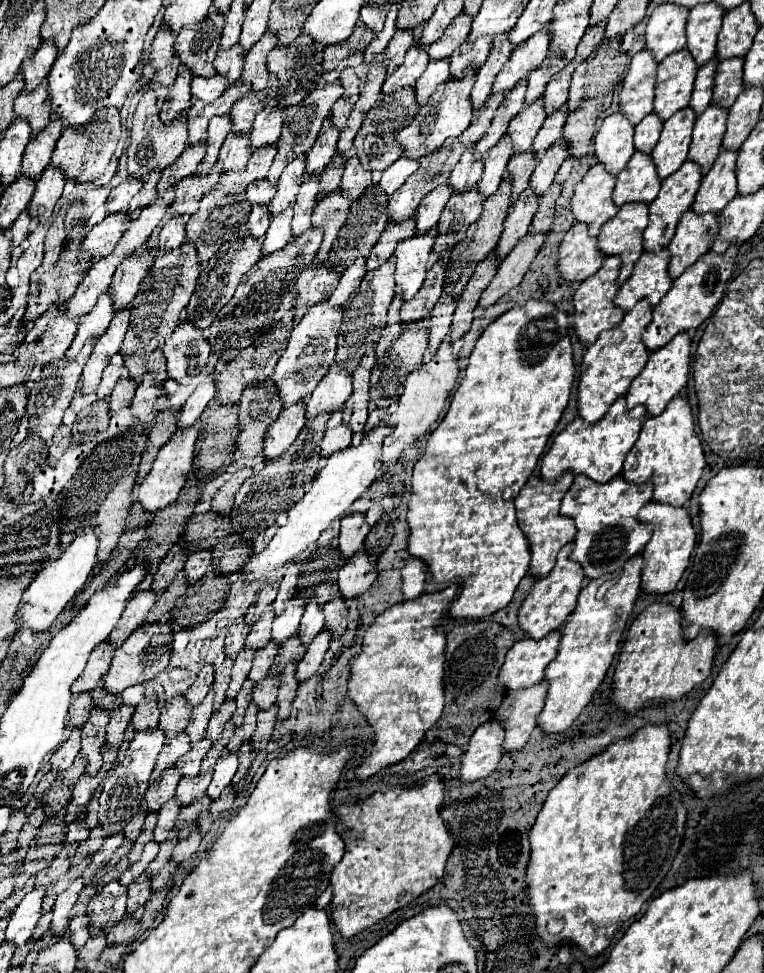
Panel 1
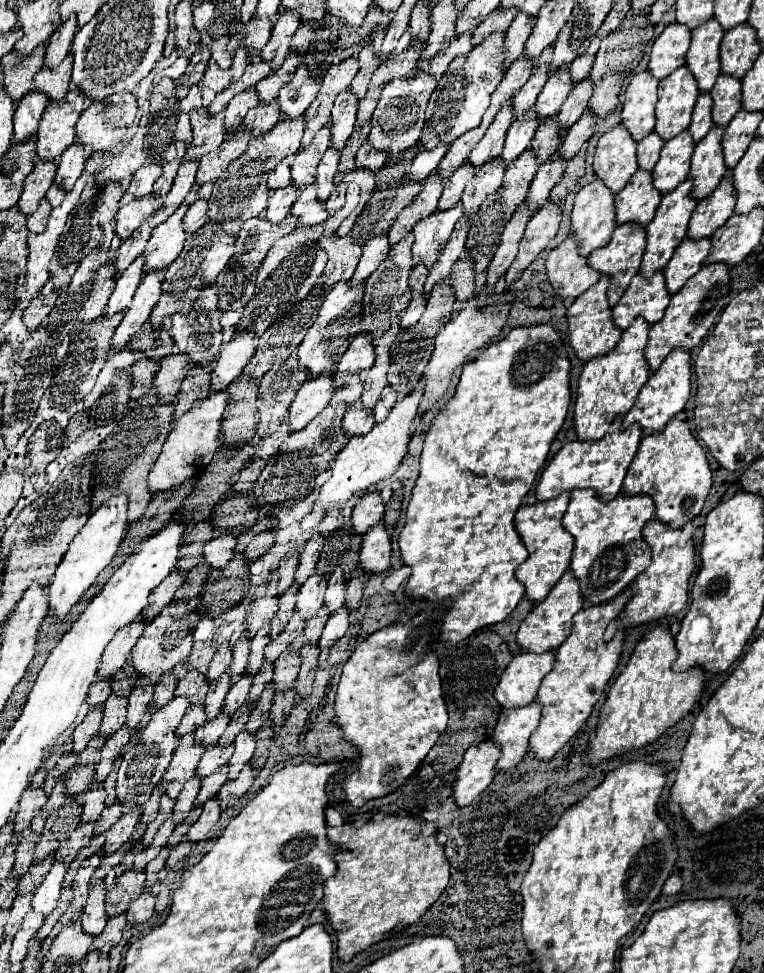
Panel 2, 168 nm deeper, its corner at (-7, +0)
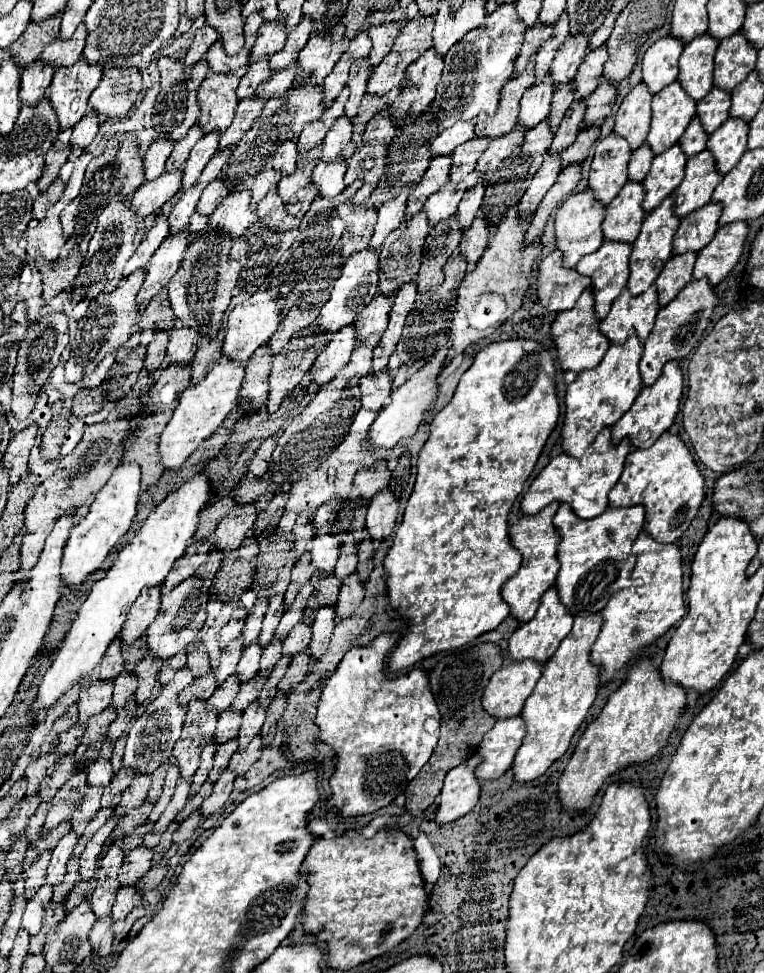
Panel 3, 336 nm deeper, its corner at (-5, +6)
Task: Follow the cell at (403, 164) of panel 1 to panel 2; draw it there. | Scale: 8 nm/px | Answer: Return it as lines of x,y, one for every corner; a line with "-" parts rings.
442,144
440,148
418,152
418,154
414,156
414,160
412,160
408,180
412,180
412,182
424,182
424,180
434,172
434,168
438,166
438,162
442,160
442,156
444,156
446,150
448,150
448,146

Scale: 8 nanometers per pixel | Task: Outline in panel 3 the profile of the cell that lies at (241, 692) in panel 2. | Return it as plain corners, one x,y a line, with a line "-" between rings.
254,640
250,646
244,648
244,654
238,662
238,668
236,668
236,674
240,678
240,682
248,682
250,678
254,678
260,670
260,656
262,656
262,648
260,648
260,642

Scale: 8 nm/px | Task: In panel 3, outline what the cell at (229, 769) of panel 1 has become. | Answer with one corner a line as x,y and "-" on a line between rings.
254,700
242,716
242,726
240,726
240,734
238,734
238,742
240,742
240,750
244,750
248,746
248,742
260,734
262,722
266,718
266,708
260,706
258,700

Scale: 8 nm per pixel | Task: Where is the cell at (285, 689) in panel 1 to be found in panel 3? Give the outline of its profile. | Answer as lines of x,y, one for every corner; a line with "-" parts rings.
324,606
316,612
316,620
314,620
314,626
312,626
312,642
308,646
308,650
312,654
312,660
318,660
330,644
334,626
338,622
338,616
334,616
334,614
336,612
334,612
332,606

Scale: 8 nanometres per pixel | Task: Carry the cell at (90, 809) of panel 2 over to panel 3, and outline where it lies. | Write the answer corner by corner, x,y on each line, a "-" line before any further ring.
106,738
98,760
88,766
88,782
92,786
108,786
110,784
110,780
112,780
110,758
112,758
112,744
110,744
110,738

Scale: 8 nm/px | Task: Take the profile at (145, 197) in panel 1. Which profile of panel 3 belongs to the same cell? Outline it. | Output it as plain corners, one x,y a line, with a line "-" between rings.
194,124
192,130
190,130
182,140
176,142
176,146
174,146
174,150
172,150
172,154
170,154
168,162
166,162
166,170
178,170
178,168
184,168
190,150
194,148
194,144
196,144
202,136
204,136
204,132
200,130
198,124

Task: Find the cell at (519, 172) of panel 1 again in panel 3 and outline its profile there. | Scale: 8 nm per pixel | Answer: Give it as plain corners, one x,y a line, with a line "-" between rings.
568,82
568,84
560,84
556,90
554,90
554,98
552,98
552,110
550,110
550,116
548,116
548,122
552,128
556,128
566,110
570,108
570,104
574,102
574,84

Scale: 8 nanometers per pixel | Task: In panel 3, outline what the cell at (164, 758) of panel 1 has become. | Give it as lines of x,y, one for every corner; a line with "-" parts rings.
210,670
206,676
200,676
196,678
190,686
186,686
182,692
180,692
180,702
182,704
188,704
190,698
198,696
198,698
210,698
210,694
216,690
218,682
216,682
216,676
214,676
216,670

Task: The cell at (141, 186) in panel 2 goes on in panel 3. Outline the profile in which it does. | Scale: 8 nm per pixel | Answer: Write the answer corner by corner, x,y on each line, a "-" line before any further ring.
160,138
150,144
146,158
144,158
146,180
154,180
164,172
164,164
166,164
172,148
174,148
174,142
170,138

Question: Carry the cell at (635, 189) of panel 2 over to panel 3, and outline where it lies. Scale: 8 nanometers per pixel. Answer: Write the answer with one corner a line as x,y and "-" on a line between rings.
640,182
624,184
618,196
606,206
606,216
602,222
604,240
634,244
644,220
642,198
644,198
644,188

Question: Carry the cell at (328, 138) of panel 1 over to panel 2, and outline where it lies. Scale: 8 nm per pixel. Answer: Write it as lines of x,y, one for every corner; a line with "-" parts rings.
344,90
336,96
334,108
332,108
332,144
330,148
342,150
346,146
346,140
354,132
354,122
356,122
356,110
358,110
358,100
350,90

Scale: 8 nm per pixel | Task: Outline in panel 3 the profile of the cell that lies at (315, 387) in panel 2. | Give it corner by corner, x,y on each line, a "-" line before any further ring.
354,324
338,330
332,336
330,344
318,354
314,366
310,368
310,376
314,378
314,382
318,386
324,386
326,382
330,382
348,364
354,346
356,346

